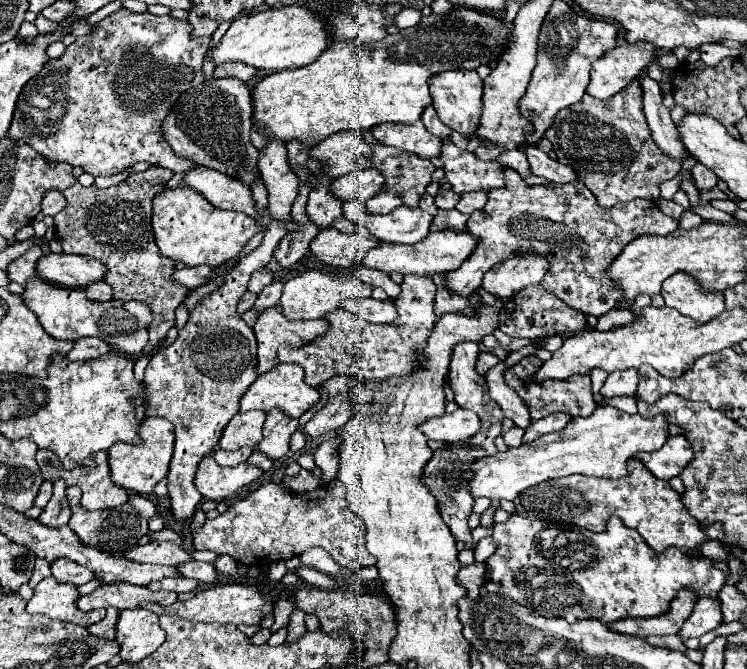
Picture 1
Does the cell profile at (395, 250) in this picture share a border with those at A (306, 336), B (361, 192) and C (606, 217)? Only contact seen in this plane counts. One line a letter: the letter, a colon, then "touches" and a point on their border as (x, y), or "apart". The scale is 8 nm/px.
A: apart
B: apart
C: touches (470, 254)

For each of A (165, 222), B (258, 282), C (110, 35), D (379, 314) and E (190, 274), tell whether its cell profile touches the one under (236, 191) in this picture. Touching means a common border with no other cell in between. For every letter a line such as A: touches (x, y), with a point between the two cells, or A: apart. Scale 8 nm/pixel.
A: touches (210, 202)
B: apart
C: touches (189, 169)
D: apart
E: apart

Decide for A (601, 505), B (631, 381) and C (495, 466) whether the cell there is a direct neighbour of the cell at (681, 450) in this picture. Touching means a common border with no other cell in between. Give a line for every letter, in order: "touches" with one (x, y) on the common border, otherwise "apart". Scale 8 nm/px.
A: touches (650, 470)
B: apart
C: touches (653, 450)

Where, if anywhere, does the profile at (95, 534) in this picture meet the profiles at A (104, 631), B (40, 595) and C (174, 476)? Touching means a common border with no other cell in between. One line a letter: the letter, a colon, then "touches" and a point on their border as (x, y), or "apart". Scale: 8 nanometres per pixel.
A: apart
B: apart
C: apart

